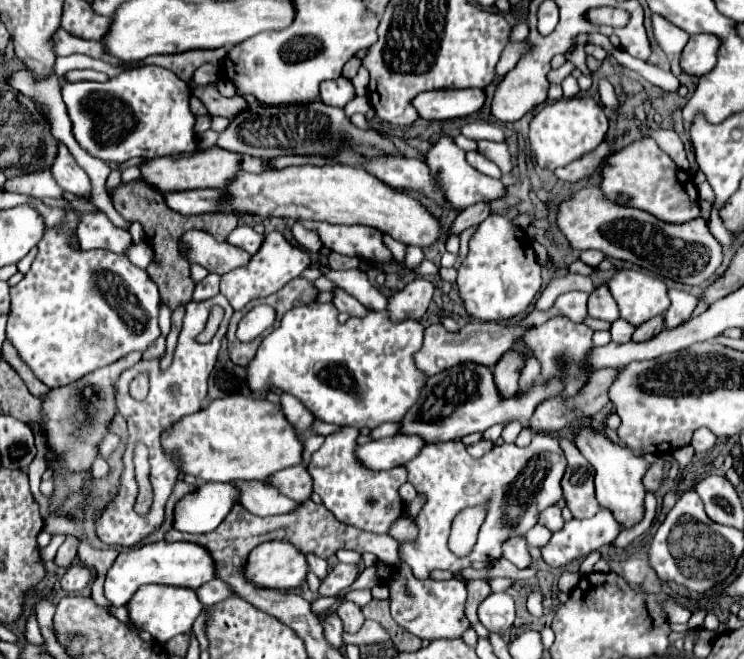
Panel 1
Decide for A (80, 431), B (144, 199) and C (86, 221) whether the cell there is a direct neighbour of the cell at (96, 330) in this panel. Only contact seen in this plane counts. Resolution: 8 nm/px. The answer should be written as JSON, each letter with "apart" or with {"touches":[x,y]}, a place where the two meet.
{"A":{"touches":[96,369]},"B":{"touches":[155,283]},"C":{"touches":[101,248]}}

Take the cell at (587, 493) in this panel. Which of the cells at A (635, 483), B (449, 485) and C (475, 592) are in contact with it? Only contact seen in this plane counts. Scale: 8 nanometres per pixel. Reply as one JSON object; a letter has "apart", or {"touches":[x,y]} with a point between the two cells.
{"A":{"touches":[594,473]},"B":{"touches":[565,468]},"C":"apart"}

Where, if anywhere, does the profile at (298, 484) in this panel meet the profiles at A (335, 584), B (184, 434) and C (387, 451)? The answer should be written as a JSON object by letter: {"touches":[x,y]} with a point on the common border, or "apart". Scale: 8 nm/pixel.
{"A":"apart","B":{"touches":[283,468]},"C":"apart"}

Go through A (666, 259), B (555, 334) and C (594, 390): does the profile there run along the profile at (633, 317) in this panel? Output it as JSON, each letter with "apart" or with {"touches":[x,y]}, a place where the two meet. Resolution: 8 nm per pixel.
{"A":{"touches":[653,273]},"B":"apart","C":"apart"}

